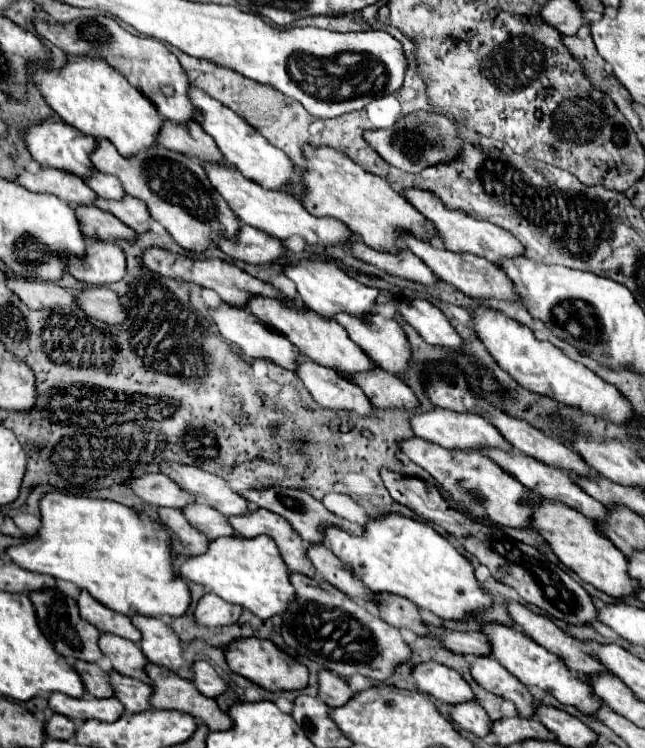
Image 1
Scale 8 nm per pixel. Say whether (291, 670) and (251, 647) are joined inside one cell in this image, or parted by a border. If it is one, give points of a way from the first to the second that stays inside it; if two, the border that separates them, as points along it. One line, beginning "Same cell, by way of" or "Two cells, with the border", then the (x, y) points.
Same cell, by way of (294, 673), (271, 672)

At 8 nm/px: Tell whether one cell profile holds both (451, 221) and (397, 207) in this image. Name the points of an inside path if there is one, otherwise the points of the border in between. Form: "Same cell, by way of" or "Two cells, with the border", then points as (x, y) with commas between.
Two cells, with the border (401, 192), (403, 197), (406, 197), (406, 200), (413, 204), (413, 207), (416, 207), (428, 220), (434, 223), (434, 226), (438, 229), (442, 244)

